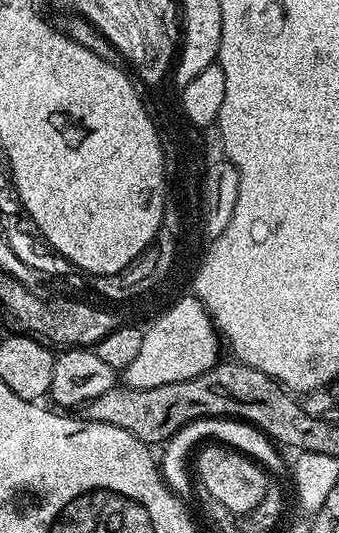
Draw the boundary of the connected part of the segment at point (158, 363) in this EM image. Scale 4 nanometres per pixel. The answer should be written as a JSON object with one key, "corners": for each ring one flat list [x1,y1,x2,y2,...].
{"corners":[[196,296,188,297,179,299,149,327,144,327,143,344,139,347,135,360,131,360,131,364,127,364,123,371,124,385,131,388,159,388,159,384,191,380,217,365,223,354,219,331,213,325,205,305]]}

